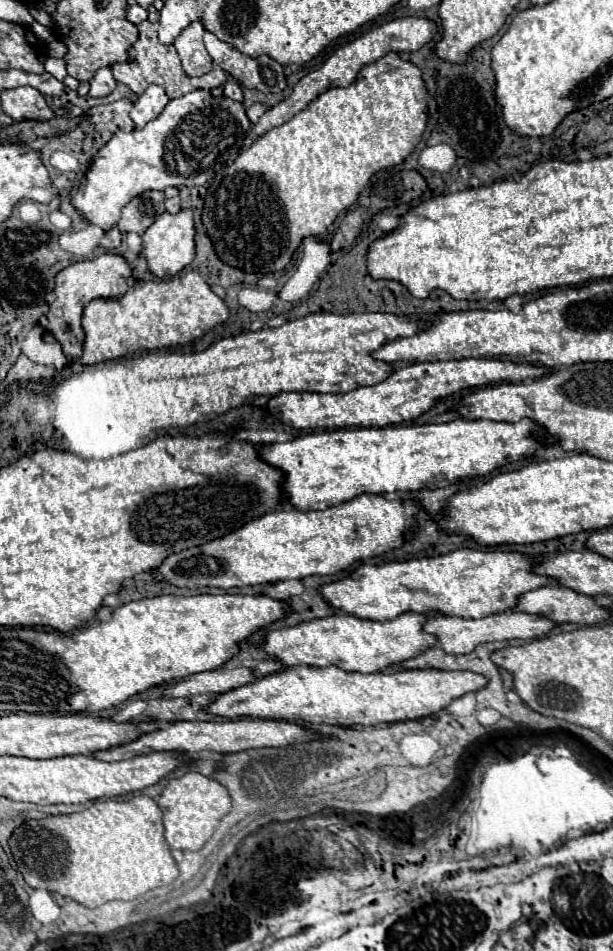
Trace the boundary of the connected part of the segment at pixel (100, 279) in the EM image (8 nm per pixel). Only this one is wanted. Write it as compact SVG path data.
M110 252L100 254L94 260L74 262L56 276L56 288L54 288L56 300L50 304L50 312L46 316L48 318L46 330L52 332L54 338L62 344L68 360L74 360L74 356L78 358L82 356L84 332L80 326L80 318L82 318L84 304L96 298L120 298L122 294L126 294L130 278L132 278L132 266L126 262L126 258Z

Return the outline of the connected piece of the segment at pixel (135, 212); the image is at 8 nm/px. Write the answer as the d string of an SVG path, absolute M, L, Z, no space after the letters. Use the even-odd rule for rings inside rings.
M144 192L136 198L132 198L124 208L122 208L122 218L118 222L120 232L146 232L152 222L164 214L164 192Z

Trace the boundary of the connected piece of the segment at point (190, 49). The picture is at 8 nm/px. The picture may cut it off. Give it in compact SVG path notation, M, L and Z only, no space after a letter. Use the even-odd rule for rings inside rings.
M192 22L174 40L174 46L182 58L182 68L188 76L202 76L212 70L212 58L202 42L204 26L202 22Z

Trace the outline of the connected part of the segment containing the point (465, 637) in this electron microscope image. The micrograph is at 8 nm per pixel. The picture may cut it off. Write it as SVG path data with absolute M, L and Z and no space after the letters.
M500 612L500 614L492 614L480 620L466 620L466 618L456 618L456 616L432 616L426 618L424 622L424 632L432 634L436 638L436 644L440 650L444 650L446 654L470 654L476 646L486 644L486 642L494 642L494 640L512 640L512 638L522 638L522 640L530 640L530 638L540 638L544 634L548 634L548 630L554 626L552 620L536 616L536 614L526 614L526 612Z

